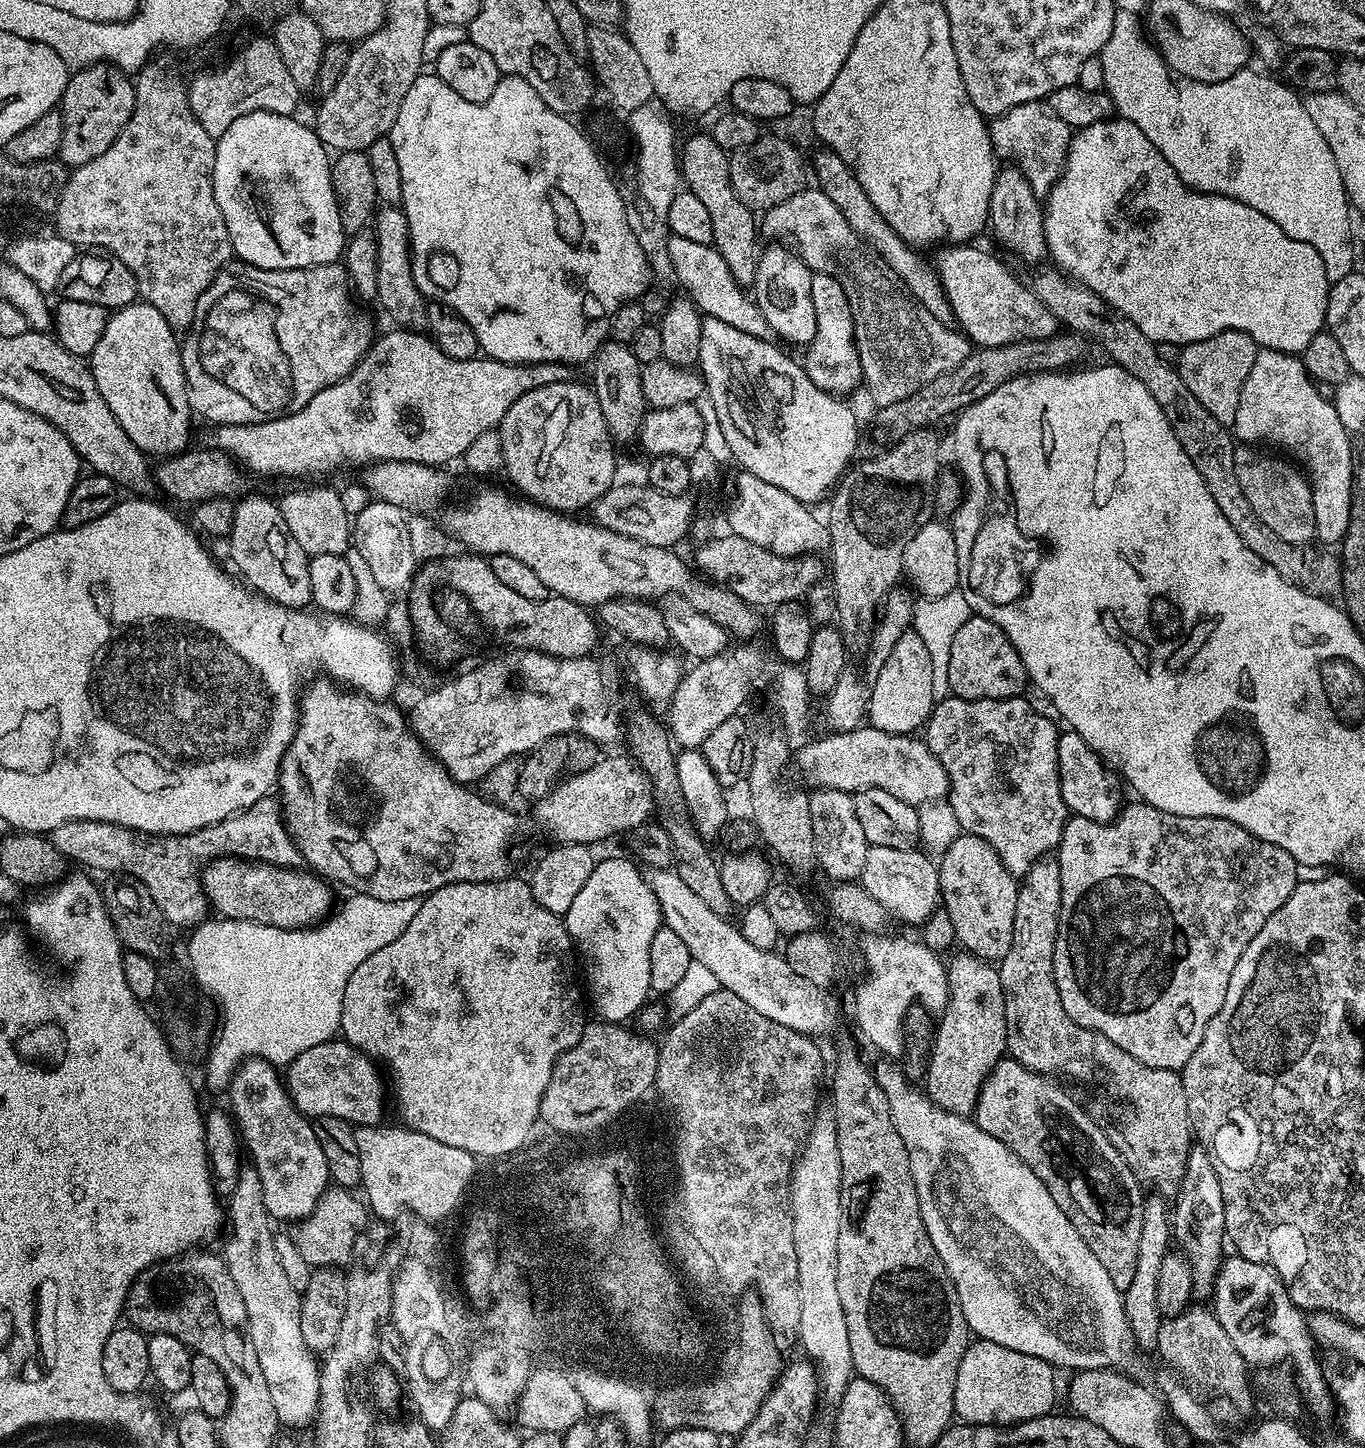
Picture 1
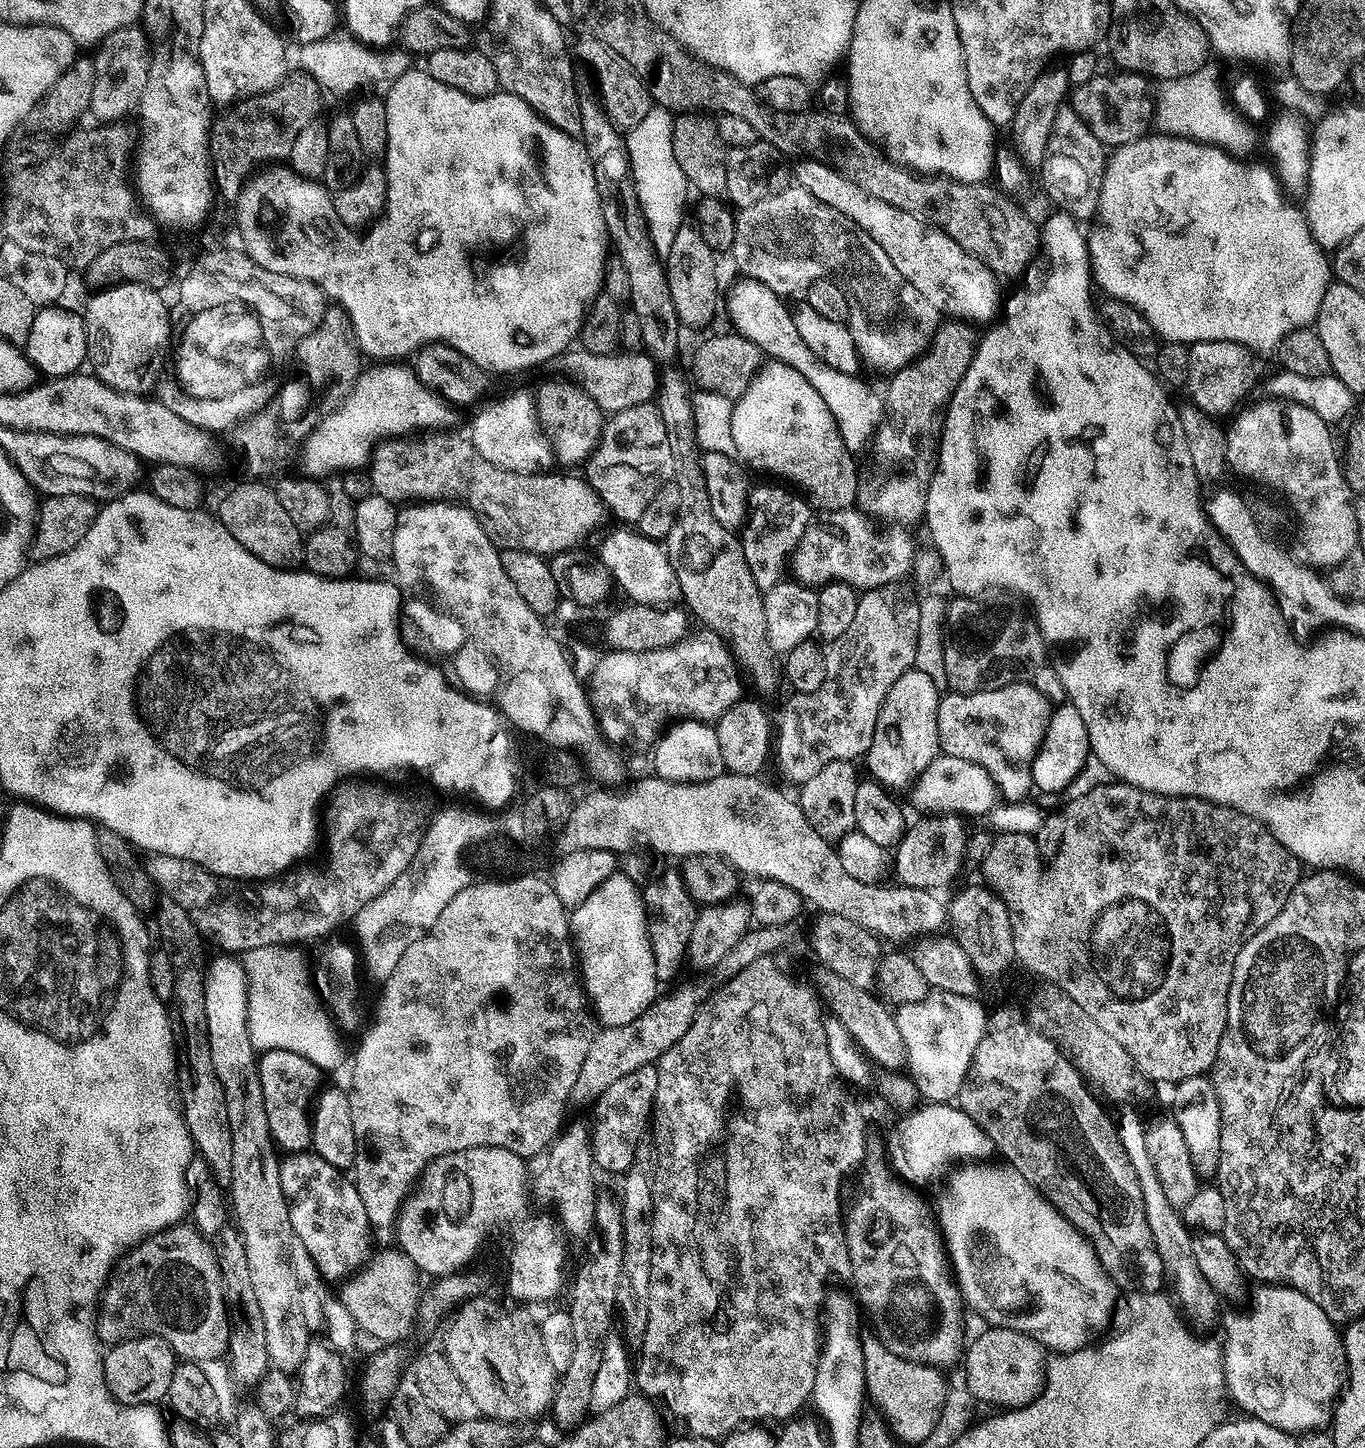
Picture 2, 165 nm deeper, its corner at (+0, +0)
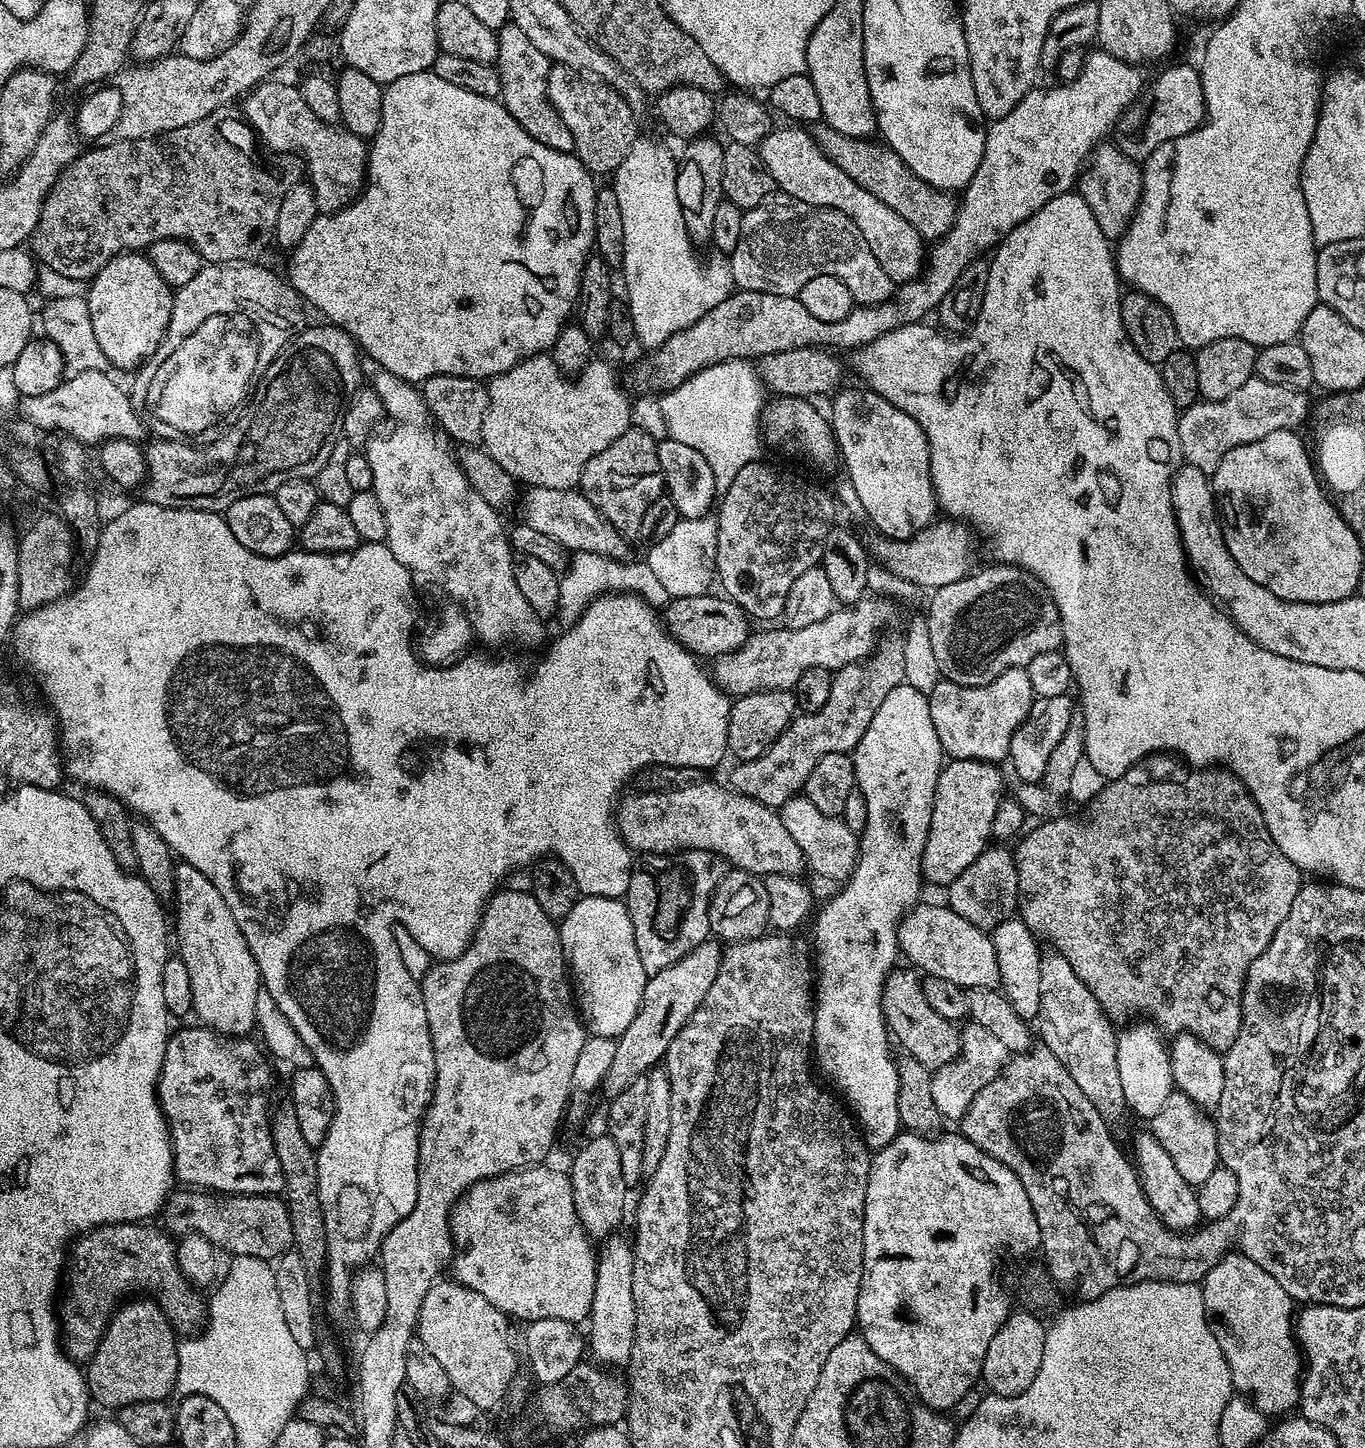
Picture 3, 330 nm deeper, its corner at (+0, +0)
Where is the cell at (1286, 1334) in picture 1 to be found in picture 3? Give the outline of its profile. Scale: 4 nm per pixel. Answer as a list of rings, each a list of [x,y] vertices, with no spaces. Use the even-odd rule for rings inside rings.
[[[1148,1130],[1138,1133],[1132,1144],[1132,1152],[1130,1148],[1130,1156],[1134,1161],[1138,1183],[1144,1189],[1150,1206],[1156,1211],[1157,1221],[1171,1232],[1184,1234],[1195,1229],[1202,1220],[1198,1210],[1196,1188],[1186,1182],[1186,1178],[1182,1178],[1182,1173],[1174,1166],[1170,1154],[1162,1150],[1158,1138],[1154,1138]]]

